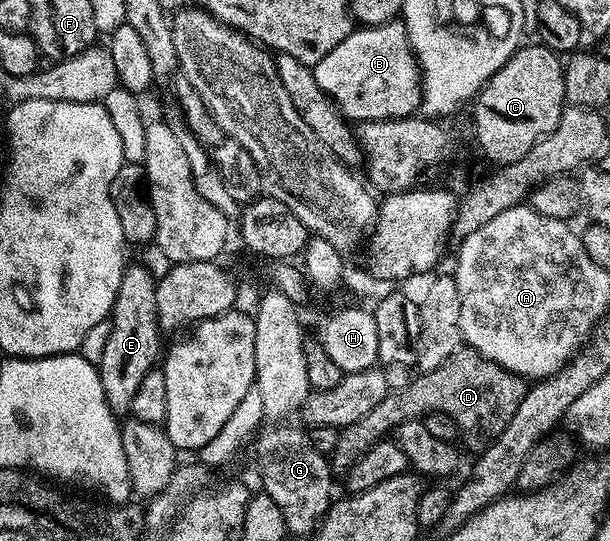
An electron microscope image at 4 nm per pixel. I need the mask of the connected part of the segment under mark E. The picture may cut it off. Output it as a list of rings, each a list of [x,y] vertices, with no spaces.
[[[135,262],[132,268],[131,265],[124,267],[121,286],[111,308],[109,342],[105,342],[105,354],[101,354],[97,367],[101,378],[101,390],[105,390],[105,398],[111,411],[116,414],[130,413],[133,394],[137,394],[141,378],[145,378],[145,374],[149,374],[149,370],[156,367],[161,356],[161,329],[155,282],[156,277],[152,276],[150,270],[143,267],[142,263]]]

